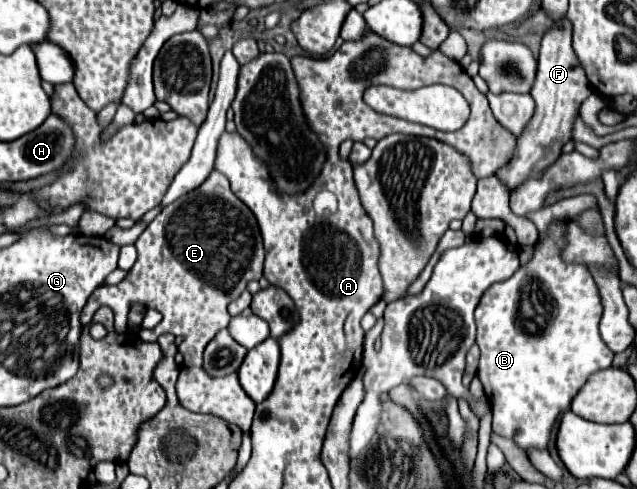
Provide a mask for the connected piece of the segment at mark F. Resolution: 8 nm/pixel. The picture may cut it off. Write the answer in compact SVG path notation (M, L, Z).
M560 19L552 25L552 29L542 39L542 49L538 57L538 73L532 87L532 97L536 101L536 109L520 137L516 139L516 149L510 161L496 171L496 177L504 183L504 187L512 193L526 179L536 179L560 157L562 145L570 141L574 119L578 117L578 109L586 97L594 93L592 85L586 81L586 73L572 49L572 25L568 19Z

